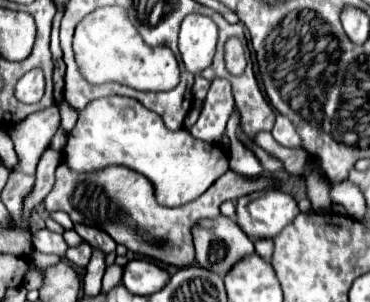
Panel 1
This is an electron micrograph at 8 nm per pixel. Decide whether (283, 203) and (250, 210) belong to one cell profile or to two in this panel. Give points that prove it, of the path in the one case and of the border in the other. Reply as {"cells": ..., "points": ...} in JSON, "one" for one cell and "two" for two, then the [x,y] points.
{"cells":"one","points":[[269,209]]}

